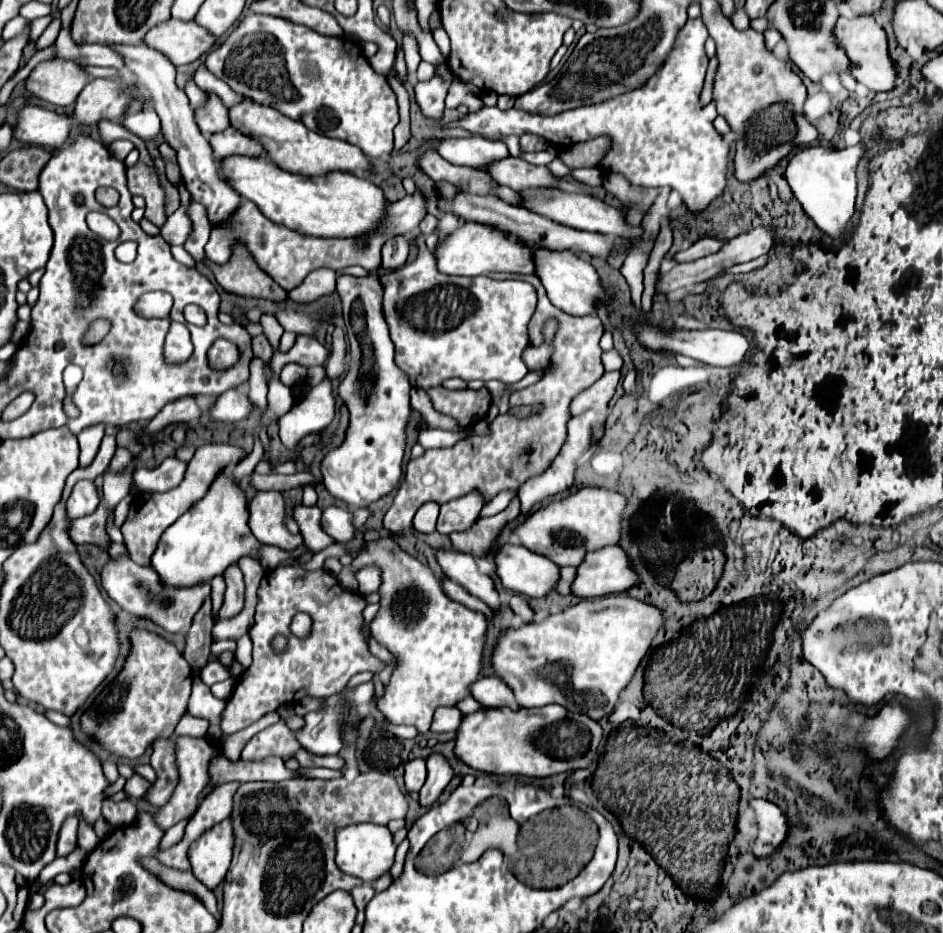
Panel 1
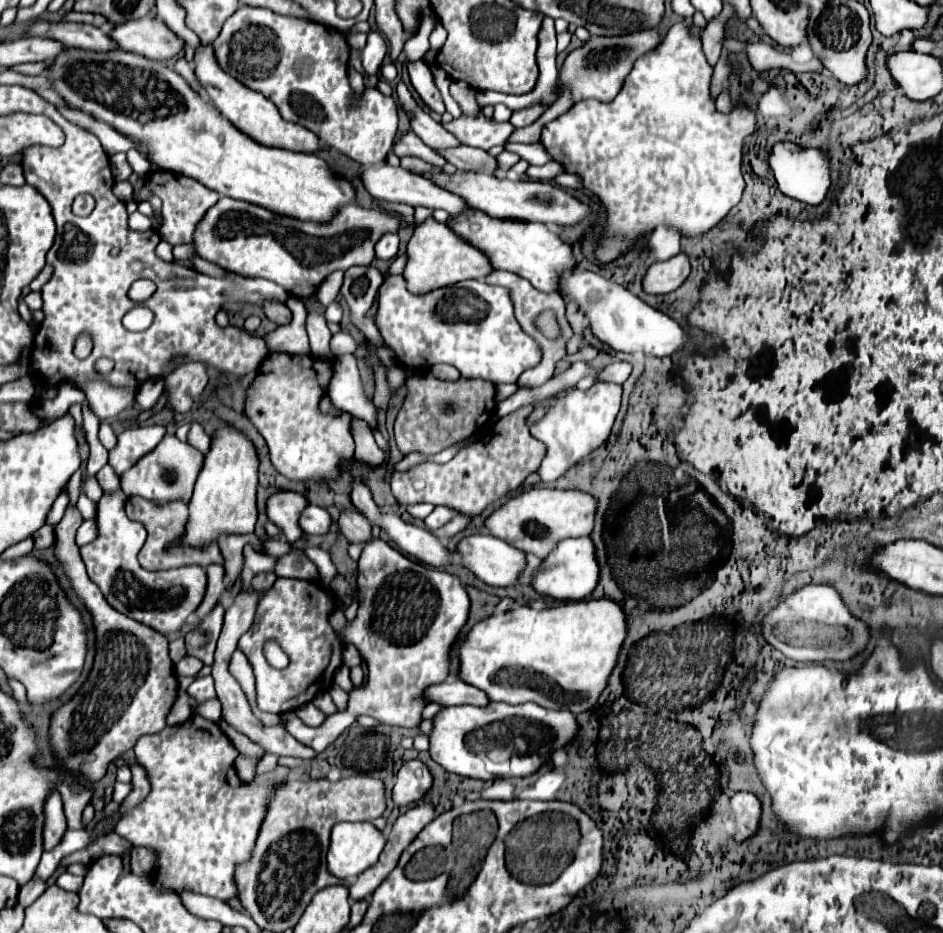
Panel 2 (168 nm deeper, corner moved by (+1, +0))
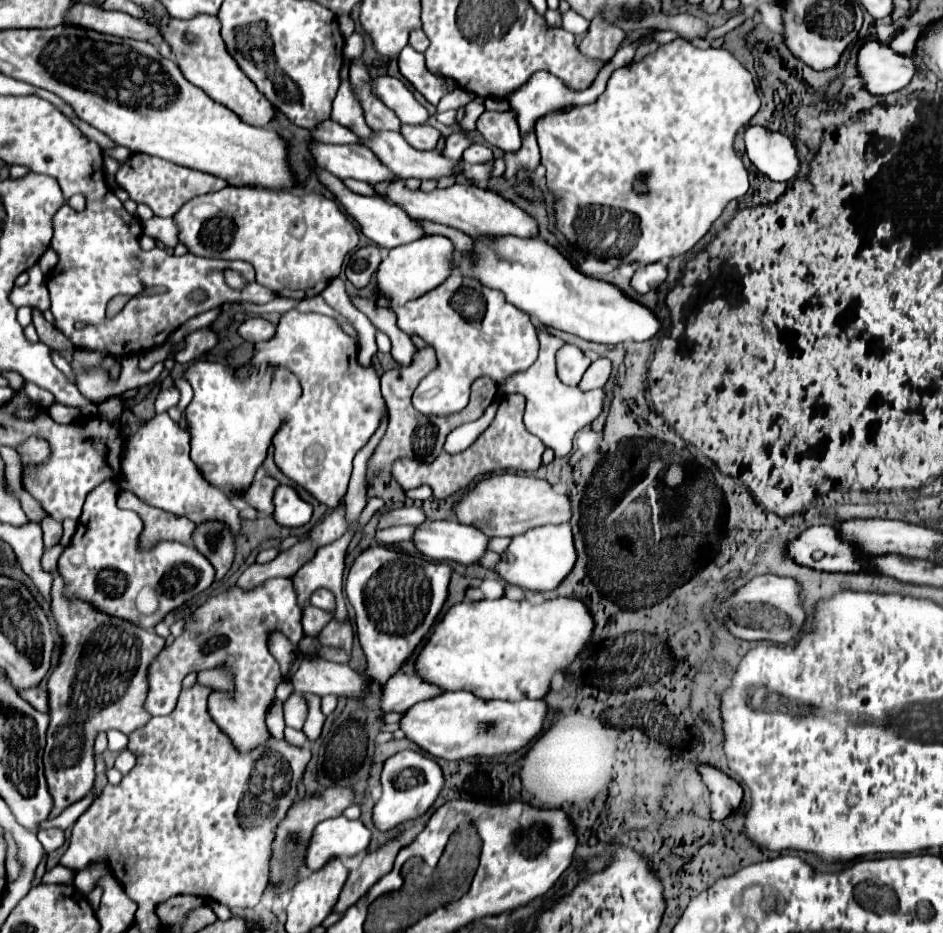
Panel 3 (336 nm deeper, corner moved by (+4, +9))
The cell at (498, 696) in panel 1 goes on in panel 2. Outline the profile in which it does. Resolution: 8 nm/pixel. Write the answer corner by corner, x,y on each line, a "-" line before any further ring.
448,679
444,683
430,685
430,689
422,697
426,697
426,703
438,703
442,707
448,707
448,705
478,705
478,707
484,707
484,705
490,703
486,699
486,693
482,693
476,687
462,683
460,679

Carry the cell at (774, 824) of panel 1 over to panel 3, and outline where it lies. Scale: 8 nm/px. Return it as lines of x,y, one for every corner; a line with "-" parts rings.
701,766
699,772
703,782
711,790
711,818
721,822
739,808
743,800
743,788
739,782
711,766

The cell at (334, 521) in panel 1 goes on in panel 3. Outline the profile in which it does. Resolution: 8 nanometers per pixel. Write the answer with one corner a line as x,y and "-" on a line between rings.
281,484
275,492
275,520
281,526
287,528
297,528
305,526
311,520
313,506
299,498
295,488

